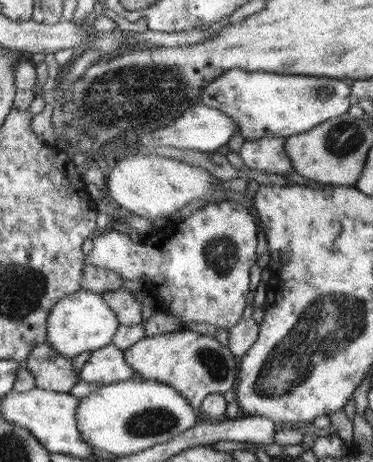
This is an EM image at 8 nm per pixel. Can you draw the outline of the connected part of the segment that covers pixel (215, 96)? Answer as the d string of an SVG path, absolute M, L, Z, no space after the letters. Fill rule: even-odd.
M233 68L207 84L200 97L204 105L219 109L237 121L239 132L250 141L296 135L347 113L351 106L350 85L344 79L327 76L247 72Z

